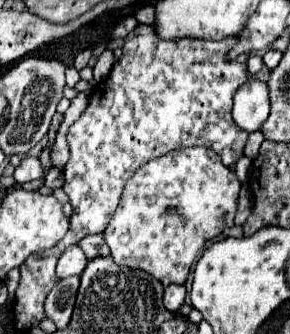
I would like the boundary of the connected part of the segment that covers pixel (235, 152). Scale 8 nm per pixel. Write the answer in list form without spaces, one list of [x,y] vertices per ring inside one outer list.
[[[138,25],[126,39],[122,47],[122,57],[114,61],[108,77],[92,89],[88,107],[80,119],[68,129],[70,159],[64,167],[64,191],[74,207],[70,217],[70,231],[76,239],[82,239],[92,233],[104,233],[106,225],[114,217],[122,189],[126,181],[136,173],[140,165],[146,165],[150,159],[162,157],[174,149],[182,147],[208,147],[216,151],[226,167],[236,165],[244,155],[244,145],[248,133],[238,129],[230,111],[234,93],[246,83],[248,55],[238,59],[228,59],[228,47],[224,41],[206,41],[206,39],[178,39],[162,41],[154,35],[150,25]]]

